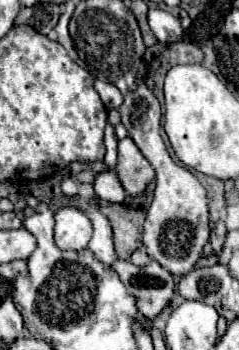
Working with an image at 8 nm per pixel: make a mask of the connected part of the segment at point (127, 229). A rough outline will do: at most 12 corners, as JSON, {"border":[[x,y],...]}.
{"border":[[109,204],[115,252],[121,260],[141,248],[145,210]]}

